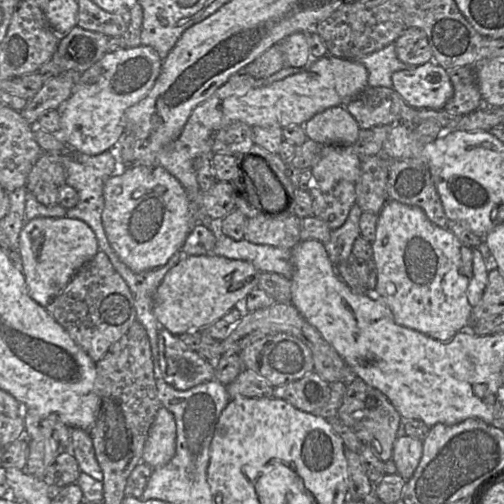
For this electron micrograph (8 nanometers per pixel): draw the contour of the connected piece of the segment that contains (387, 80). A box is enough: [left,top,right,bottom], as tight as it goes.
[357,43,412,88]

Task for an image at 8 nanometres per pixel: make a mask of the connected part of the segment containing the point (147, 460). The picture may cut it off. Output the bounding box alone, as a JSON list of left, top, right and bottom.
[142,406,176,468]

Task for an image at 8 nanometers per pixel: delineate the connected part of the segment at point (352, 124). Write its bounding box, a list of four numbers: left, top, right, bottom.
[303,106,360,147]

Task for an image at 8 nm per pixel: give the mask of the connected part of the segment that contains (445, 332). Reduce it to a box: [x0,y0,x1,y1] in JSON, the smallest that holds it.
[372,200,489,342]

